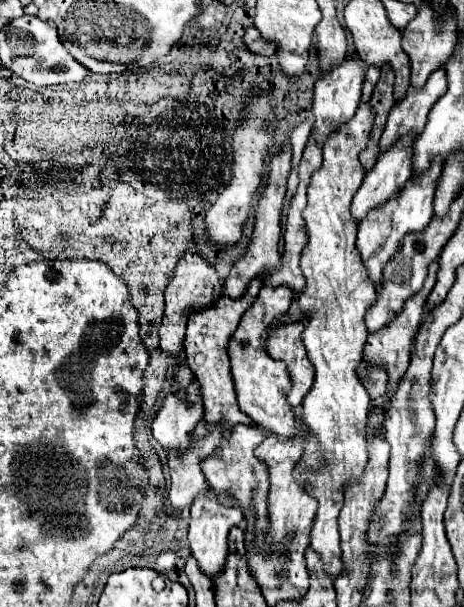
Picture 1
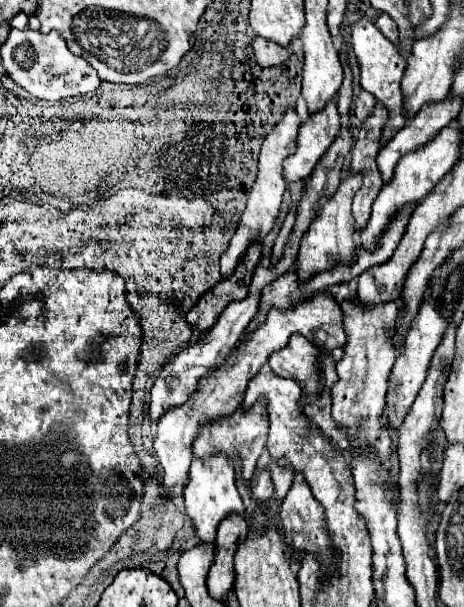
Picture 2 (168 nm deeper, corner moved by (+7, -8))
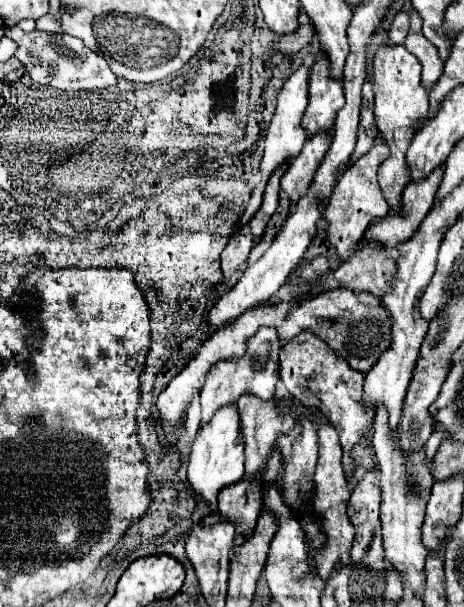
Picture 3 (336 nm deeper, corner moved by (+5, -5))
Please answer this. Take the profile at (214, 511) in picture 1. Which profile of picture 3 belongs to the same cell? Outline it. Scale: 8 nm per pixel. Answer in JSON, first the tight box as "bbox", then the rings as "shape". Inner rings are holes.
{"bbox":[188,404,244,508],"shape":[[[230,404],[230,406],[218,408],[212,420],[198,430],[192,442],[192,452],[190,452],[190,462],[188,462],[188,480],[192,488],[212,508],[216,508],[218,492],[224,486],[238,482],[242,476],[244,476],[244,438],[240,430],[238,408],[236,404]]]}

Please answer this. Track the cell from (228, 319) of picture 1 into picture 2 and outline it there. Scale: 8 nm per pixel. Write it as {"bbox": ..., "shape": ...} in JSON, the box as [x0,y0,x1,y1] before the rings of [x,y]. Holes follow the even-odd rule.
{"bbox":[186,245,262,333],"shape":[[[254,245],[254,249],[250,249],[250,253],[246,253],[246,261],[242,261],[242,265],[238,265],[238,273],[234,273],[234,277],[228,277],[226,281],[220,281],[216,287],[206,291],[200,297],[200,301],[190,309],[190,313],[186,315],[186,321],[202,333],[212,329],[214,323],[218,321],[220,313],[232,301],[242,301],[248,295],[246,287],[250,287],[250,283],[252,283],[252,275],[260,263],[260,257],[262,257],[260,245]]]}

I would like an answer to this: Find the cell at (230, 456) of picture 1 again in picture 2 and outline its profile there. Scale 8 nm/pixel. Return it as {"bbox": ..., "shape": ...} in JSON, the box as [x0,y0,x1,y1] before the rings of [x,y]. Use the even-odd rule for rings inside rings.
{"bbox":[194,401,269,485],"shape":[[[257,401],[250,408],[250,413],[242,413],[240,407],[228,417],[228,421],[216,421],[214,425],[210,425],[210,429],[206,429],[206,433],[202,433],[202,437],[198,437],[198,441],[194,441],[194,457],[198,459],[208,459],[216,453],[224,453],[228,457],[228,461],[234,465],[236,459],[242,459],[242,481],[246,485],[250,485],[252,477],[254,477],[254,469],[256,469],[256,461],[260,457],[260,453],[266,447],[268,441],[269,420],[264,401]]]}

